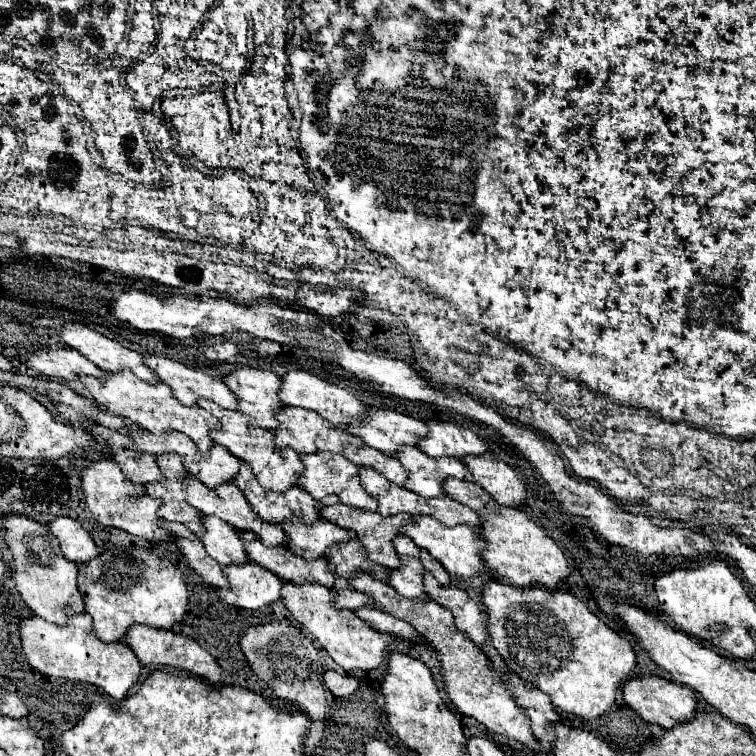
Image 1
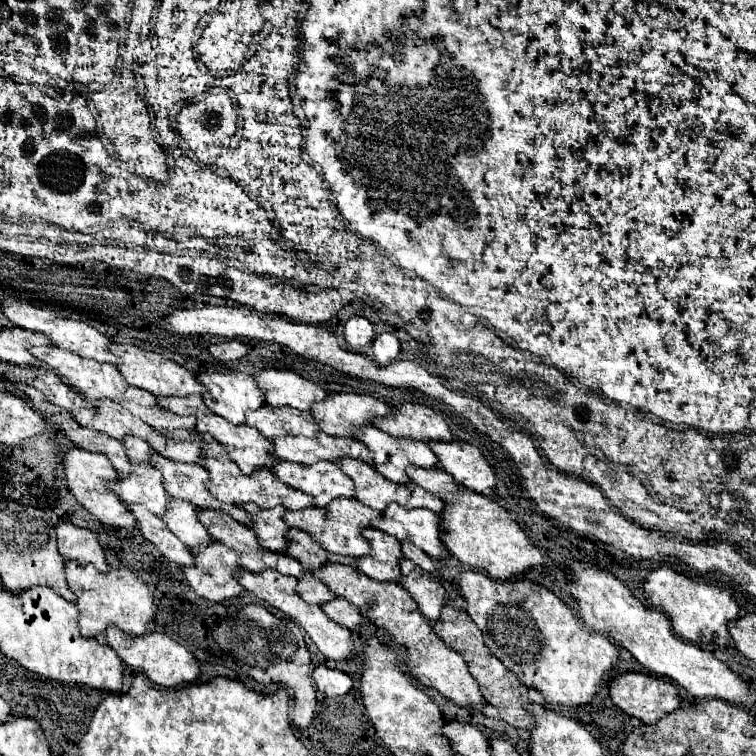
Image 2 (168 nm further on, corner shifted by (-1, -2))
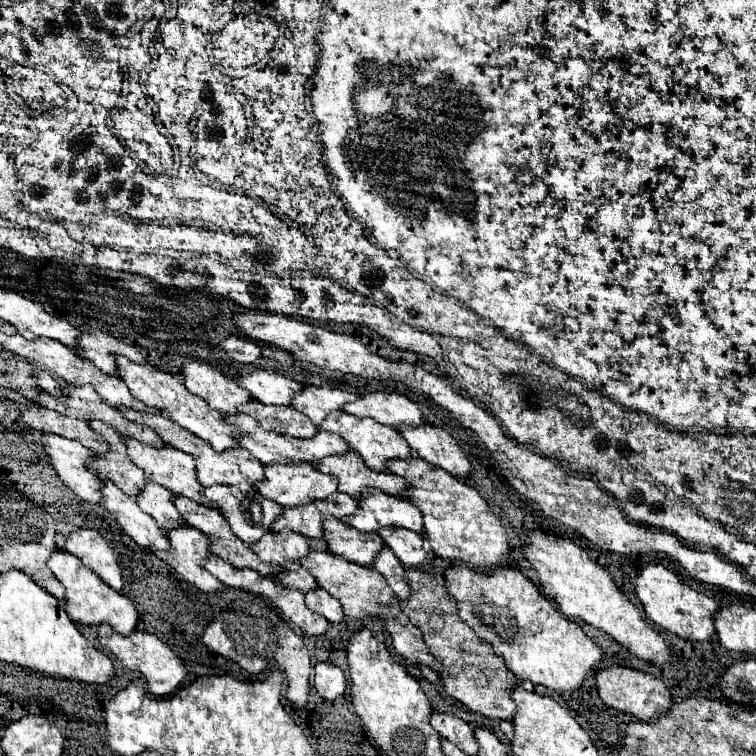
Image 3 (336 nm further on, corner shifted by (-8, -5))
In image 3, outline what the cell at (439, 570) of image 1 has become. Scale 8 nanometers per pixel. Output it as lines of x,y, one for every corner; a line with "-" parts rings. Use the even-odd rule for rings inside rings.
384,527
378,531
384,545
402,561
404,567
418,567
426,559
424,539
420,533
412,533
404,527

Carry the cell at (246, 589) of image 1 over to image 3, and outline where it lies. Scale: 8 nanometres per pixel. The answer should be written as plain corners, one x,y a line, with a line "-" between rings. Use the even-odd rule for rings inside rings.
190,525
166,529
164,533
170,541
170,549
160,551
156,547
150,547
150,551
154,551
156,557
160,557
164,563
168,563
172,569
176,569
186,581
196,585
200,591
226,589
224,585
220,585
220,581
216,581
216,577
212,577
200,565
200,561
204,561
204,557
210,555
208,537
204,537
198,529
194,529

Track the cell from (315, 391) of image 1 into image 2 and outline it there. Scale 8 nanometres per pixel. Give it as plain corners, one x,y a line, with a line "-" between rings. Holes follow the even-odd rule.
265,370
255,380
263,386
269,406
291,406
311,412
315,402
323,402
329,396
321,386
293,370

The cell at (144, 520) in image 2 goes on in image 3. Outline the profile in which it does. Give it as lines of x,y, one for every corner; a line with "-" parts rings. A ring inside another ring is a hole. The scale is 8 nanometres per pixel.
104,481
102,485
102,507
112,513
122,527
122,531
132,537
140,547
158,547
158,549
168,549
168,541
164,541
164,529
152,521
138,505
136,499
122,493
112,481

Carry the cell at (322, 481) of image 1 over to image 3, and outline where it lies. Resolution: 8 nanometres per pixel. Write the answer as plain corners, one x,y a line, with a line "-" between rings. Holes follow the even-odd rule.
280,463
264,465
264,479
254,485
264,497
280,503
280,505
304,505
336,493
336,477
328,477
326,473
316,473
312,463

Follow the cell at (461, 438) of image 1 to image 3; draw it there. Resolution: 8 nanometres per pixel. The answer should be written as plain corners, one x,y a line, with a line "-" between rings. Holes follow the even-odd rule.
384,391
366,393
360,395
360,399
346,403
342,409
354,417
372,417
378,423
390,427
398,425
418,427
424,423
418,405
398,393
384,393

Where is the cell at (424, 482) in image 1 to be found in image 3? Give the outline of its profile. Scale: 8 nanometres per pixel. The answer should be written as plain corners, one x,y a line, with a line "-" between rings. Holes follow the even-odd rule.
332,411
328,413
328,417
316,427
318,431
330,431
330,433
336,433
338,437
342,437
350,449
358,451
366,463
368,469
372,471
386,471
384,465
386,461
390,459
404,459
404,457
412,457
412,449
408,449
408,443
404,441
404,437
400,437
396,433
394,427
388,427
388,425
380,425
378,421
372,421
372,419
360,419
360,417
352,417
344,411

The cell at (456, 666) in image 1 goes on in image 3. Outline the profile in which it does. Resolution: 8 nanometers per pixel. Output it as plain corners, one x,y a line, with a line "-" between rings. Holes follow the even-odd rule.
310,551
308,557
302,557
298,561
304,569
308,569
312,573
312,577
316,579
316,583
326,589
334,599
340,601
344,615
354,617
354,619
382,619
386,631
392,637
392,647
398,655
402,655
408,663
420,663
426,667
432,667
438,673
444,673
444,667
440,665
440,661
436,661
430,653
428,647
422,641
422,633
420,629
416,629
408,617
404,617
400,605
398,605
398,597
392,593
390,585
384,581
384,577
380,577
380,573
376,573
376,569
372,567
362,567
356,565
352,561
346,561
340,555
328,553
328,551

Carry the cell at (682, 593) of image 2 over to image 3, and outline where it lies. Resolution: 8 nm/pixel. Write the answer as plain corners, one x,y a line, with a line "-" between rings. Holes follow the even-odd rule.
660,563
646,565
636,577
636,597
640,599
646,617
660,625
664,631
670,631
682,639
690,641
708,641
714,633
712,613
718,611
718,603
688,585
684,585
672,571

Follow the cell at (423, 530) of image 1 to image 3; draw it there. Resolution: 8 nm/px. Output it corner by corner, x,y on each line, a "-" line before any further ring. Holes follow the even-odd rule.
366,489
358,501
358,511
344,521
358,531
378,531
380,527
406,527
424,533
420,511
406,499
392,497
380,489

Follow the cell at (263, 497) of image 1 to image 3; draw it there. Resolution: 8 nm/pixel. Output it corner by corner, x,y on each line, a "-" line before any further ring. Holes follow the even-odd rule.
144,413
144,415
140,415
138,423
148,425
150,429
154,429
164,443
170,443
170,445
174,445
176,449
192,455
194,461
196,461
196,479
198,479
198,483
204,485
204,487
222,483
222,485
236,485
240,491
248,493
248,491
256,491
256,489
252,489
252,485
254,485
256,481
260,481
260,477
264,477
264,467
260,465
260,461
256,461
256,457
252,457
252,453
248,453
248,451
242,449
242,447
238,447
238,449
236,449
236,447
234,447
234,449
224,449
224,451
216,453
216,451
212,449
212,445
208,445
206,441
200,441
200,437
196,437
194,433
188,433
186,429
180,429
176,423
168,421
168,419
162,417
162,415

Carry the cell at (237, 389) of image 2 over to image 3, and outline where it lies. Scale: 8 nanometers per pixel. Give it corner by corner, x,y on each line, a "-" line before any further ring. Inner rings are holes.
200,361
184,363
180,373
184,377
184,387
190,393
202,397
212,409
220,413
234,415
240,403
252,401
246,389
236,385
234,379
222,375
208,363
200,363

